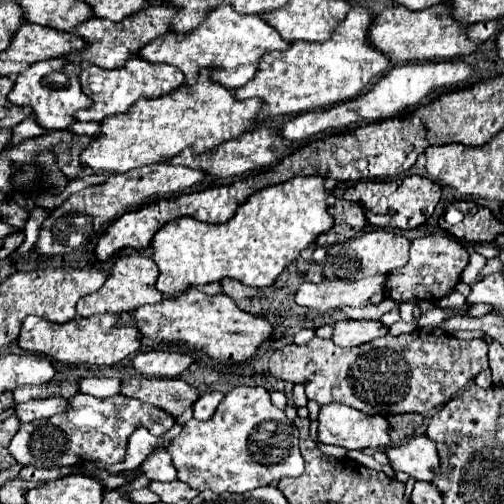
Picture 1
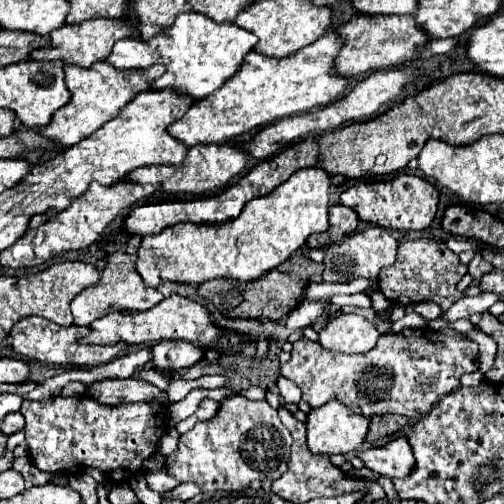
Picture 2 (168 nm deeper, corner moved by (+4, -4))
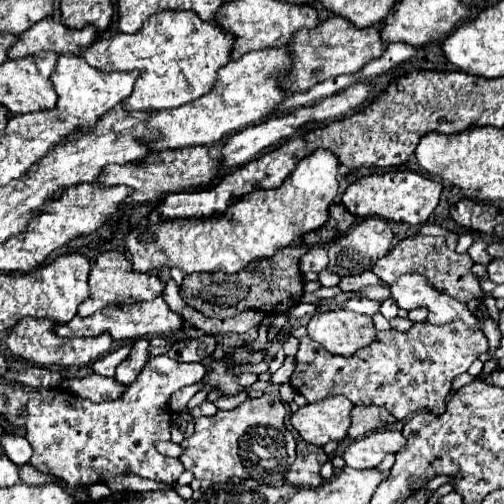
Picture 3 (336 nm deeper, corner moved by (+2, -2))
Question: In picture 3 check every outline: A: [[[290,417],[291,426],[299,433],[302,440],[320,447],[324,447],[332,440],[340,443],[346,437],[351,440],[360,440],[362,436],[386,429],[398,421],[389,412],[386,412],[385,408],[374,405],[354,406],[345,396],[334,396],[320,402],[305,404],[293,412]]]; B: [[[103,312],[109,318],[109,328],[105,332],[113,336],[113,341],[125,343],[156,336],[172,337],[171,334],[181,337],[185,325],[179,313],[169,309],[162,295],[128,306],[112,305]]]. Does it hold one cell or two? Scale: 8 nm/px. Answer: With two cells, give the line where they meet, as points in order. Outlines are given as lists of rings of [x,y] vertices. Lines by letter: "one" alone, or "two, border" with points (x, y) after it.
A: two, border (354, 406), (349, 413), (350, 423), (346, 432), (347, 436)
B: one

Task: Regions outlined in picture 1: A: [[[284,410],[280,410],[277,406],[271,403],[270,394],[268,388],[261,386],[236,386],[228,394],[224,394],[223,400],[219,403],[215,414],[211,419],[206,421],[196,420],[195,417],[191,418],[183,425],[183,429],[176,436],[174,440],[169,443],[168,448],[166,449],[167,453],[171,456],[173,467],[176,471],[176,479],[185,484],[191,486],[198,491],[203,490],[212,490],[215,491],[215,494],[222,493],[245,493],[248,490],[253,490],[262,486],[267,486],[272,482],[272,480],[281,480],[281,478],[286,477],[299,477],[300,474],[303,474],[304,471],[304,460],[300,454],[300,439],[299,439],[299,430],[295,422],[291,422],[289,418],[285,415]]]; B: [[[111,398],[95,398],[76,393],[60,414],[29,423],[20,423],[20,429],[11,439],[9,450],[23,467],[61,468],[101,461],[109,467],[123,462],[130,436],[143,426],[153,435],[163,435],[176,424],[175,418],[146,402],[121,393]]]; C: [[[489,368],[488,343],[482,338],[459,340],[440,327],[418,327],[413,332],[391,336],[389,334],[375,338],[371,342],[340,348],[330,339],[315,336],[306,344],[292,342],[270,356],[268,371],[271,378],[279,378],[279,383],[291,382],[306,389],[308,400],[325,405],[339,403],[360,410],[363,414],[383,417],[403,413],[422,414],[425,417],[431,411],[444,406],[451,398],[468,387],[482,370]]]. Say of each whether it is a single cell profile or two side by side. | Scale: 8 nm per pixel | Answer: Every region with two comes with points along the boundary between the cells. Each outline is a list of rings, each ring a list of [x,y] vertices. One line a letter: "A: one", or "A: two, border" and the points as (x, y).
A: one
B: one
C: one

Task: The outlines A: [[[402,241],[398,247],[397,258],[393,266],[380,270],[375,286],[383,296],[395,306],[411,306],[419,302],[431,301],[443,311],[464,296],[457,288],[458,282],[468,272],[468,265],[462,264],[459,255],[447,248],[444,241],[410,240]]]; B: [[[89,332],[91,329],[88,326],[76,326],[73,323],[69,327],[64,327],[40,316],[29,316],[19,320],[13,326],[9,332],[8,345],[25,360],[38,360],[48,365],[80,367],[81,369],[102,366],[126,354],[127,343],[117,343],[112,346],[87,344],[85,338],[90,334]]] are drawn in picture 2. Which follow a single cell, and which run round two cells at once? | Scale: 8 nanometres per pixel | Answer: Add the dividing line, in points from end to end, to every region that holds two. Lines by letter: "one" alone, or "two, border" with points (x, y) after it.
A: one
B: one

